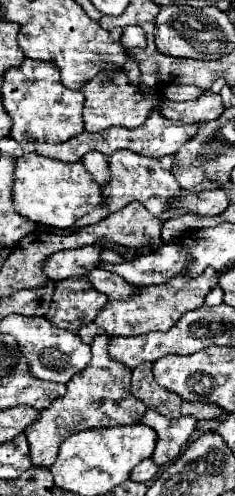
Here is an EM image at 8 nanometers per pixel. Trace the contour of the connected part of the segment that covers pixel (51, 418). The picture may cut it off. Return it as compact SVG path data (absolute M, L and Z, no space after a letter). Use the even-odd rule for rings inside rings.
M109 335L95 337L91 345L93 349L91 363L81 373L73 375L73 381L67 383L67 393L55 399L49 409L41 411L37 423L25 429L35 467L51 467L55 463L59 445L73 433L95 427L113 427L121 423L133 425L139 423L141 415L145 413L145 405L131 393L131 369L125 369L125 365L109 359L107 343Z

